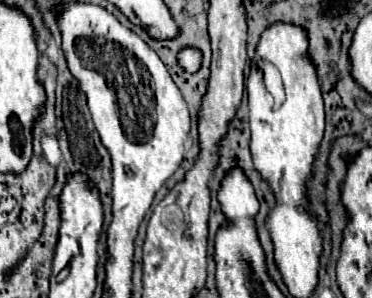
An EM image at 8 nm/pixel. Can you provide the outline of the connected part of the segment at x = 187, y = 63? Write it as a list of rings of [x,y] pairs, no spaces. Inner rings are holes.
[[[183,49],[183,51],[177,55],[177,59],[179,59],[181,67],[183,67],[185,71],[191,71],[191,73],[197,71],[199,65],[201,65],[201,53],[195,51],[195,49]]]

